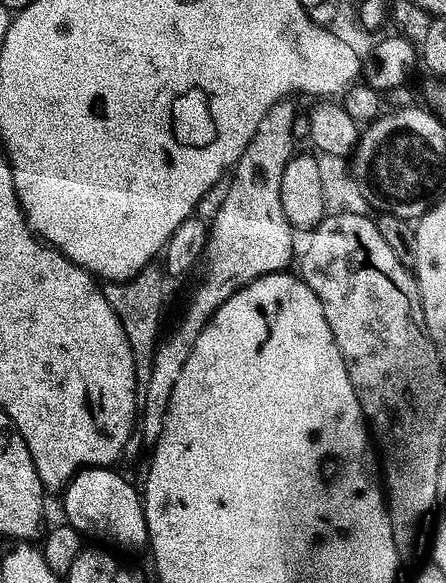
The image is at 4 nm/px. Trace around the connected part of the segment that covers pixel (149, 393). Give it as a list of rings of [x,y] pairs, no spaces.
[[[292,102],[276,104],[266,118],[262,118],[262,126],[258,126],[258,134],[250,142],[246,154],[231,173],[233,185],[227,201],[222,206],[216,220],[210,224],[210,235],[206,251],[208,273],[204,281],[196,288],[176,333],[169,340],[161,339],[156,345],[153,358],[153,373],[142,392],[142,403],[138,408],[138,431],[128,443],[127,451],[140,456],[144,452],[144,443],[160,439],[160,431],[164,428],[164,419],[174,394],[174,386],[190,358],[197,338],[202,334],[205,325],[217,311],[233,295],[233,293],[252,284],[262,276],[283,272],[292,260],[292,223],[286,218],[286,210],[282,210],[282,174],[292,161],[294,149],[298,144],[292,133],[298,109]]]

